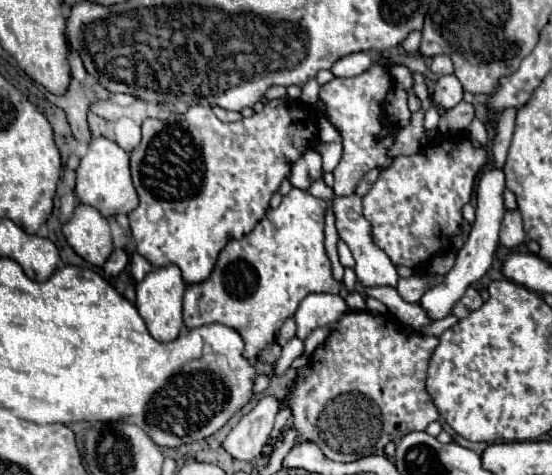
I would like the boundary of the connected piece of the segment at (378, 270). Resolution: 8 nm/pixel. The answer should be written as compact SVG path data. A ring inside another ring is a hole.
M350 195L350 197L336 197L334 203L334 213L336 213L336 229L338 235L346 241L346 245L350 247L354 261L356 261L356 277L360 281L362 287L396 287L398 285L398 273L396 267L392 265L392 261L388 259L388 255L378 249L372 243L370 237L370 225L362 215L362 199L358 195Z

